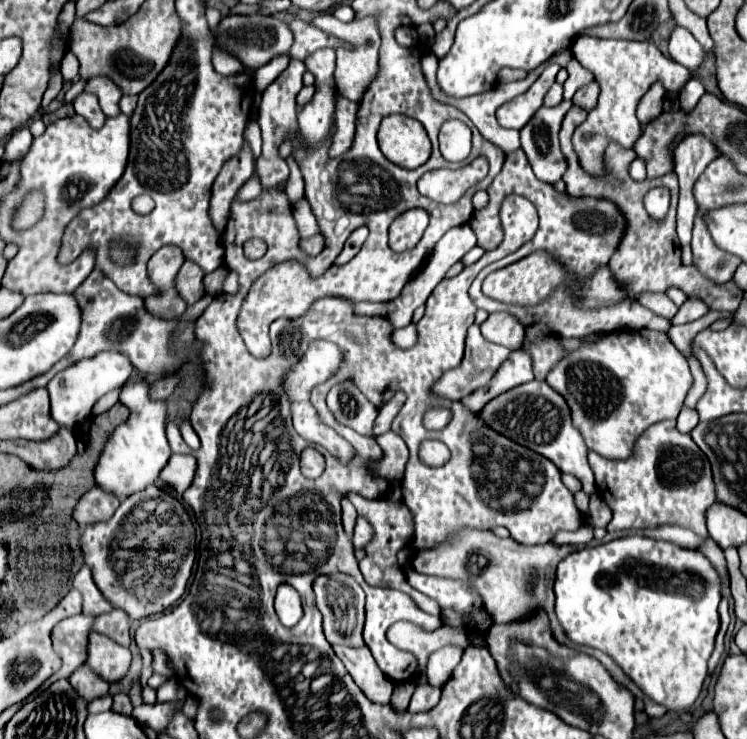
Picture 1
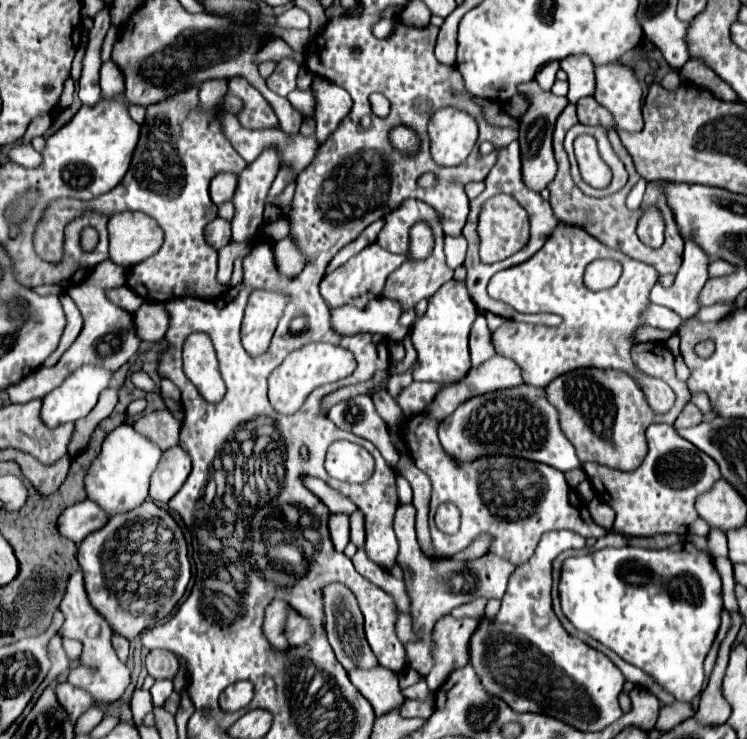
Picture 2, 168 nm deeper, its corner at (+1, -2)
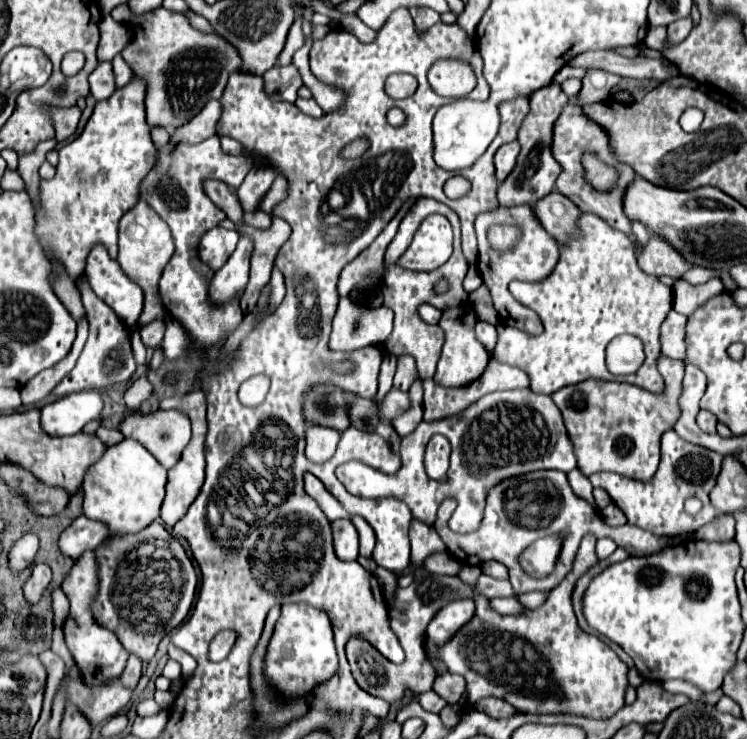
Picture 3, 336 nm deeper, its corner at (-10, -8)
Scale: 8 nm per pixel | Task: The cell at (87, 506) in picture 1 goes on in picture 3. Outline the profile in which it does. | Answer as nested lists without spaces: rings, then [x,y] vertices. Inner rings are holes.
[[[80,516],[64,530],[64,534],[58,540],[58,546],[66,556],[78,558],[82,552],[100,546],[108,538],[108,534],[110,532],[102,522],[94,522],[86,516]]]

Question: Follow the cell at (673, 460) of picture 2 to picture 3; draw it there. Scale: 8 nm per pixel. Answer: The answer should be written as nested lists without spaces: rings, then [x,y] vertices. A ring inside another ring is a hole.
[[[668,430],[662,436],[662,460],[660,460],[658,472],[650,482],[630,480],[626,476],[612,474],[612,472],[592,474],[590,482],[592,482],[592,486],[604,488],[610,494],[612,502],[626,514],[628,524],[648,530],[654,536],[674,536],[680,532],[696,532],[700,526],[704,526],[716,518],[718,512],[710,504],[708,494],[716,484],[720,466],[722,466],[720,454],[716,454],[708,448],[690,444],[690,442],[682,440],[674,430]],[[692,496],[700,498],[704,504],[704,508],[694,516],[690,516],[684,510],[684,502]]]

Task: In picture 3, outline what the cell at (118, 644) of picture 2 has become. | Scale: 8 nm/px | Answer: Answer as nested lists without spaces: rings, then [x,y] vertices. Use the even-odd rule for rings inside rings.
[[[130,656],[126,668],[124,668],[122,676],[120,676],[120,682],[124,686],[128,686],[130,690],[134,690],[136,684],[138,684],[138,680],[140,680],[140,674],[142,674],[142,660],[136,658],[136,656]]]

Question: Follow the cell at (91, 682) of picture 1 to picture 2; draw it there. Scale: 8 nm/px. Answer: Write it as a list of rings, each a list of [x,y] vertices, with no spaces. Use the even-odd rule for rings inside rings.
[[[69,682],[57,684],[55,694],[57,694],[61,706],[67,710],[71,720],[77,720],[87,708],[91,708],[95,704],[95,700],[93,700],[93,696],[89,696],[89,692],[81,690]]]

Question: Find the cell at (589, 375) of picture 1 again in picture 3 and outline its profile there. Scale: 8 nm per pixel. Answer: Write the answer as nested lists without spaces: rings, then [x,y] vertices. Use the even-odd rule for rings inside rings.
[[[660,356],[658,370],[666,382],[664,394],[652,394],[628,382],[594,378],[564,386],[552,394],[554,404],[562,412],[568,438],[574,442],[578,470],[584,476],[594,472],[618,472],[632,480],[648,482],[648,478],[656,474],[660,462],[660,436],[670,430],[680,416],[678,398],[682,390],[684,362]]]

